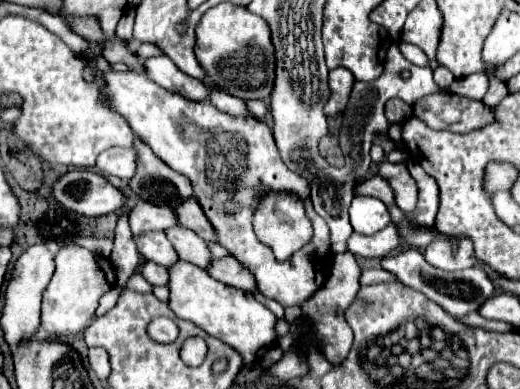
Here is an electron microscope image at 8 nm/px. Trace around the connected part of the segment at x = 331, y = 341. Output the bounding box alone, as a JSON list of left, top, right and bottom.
[302,252,360,366]

